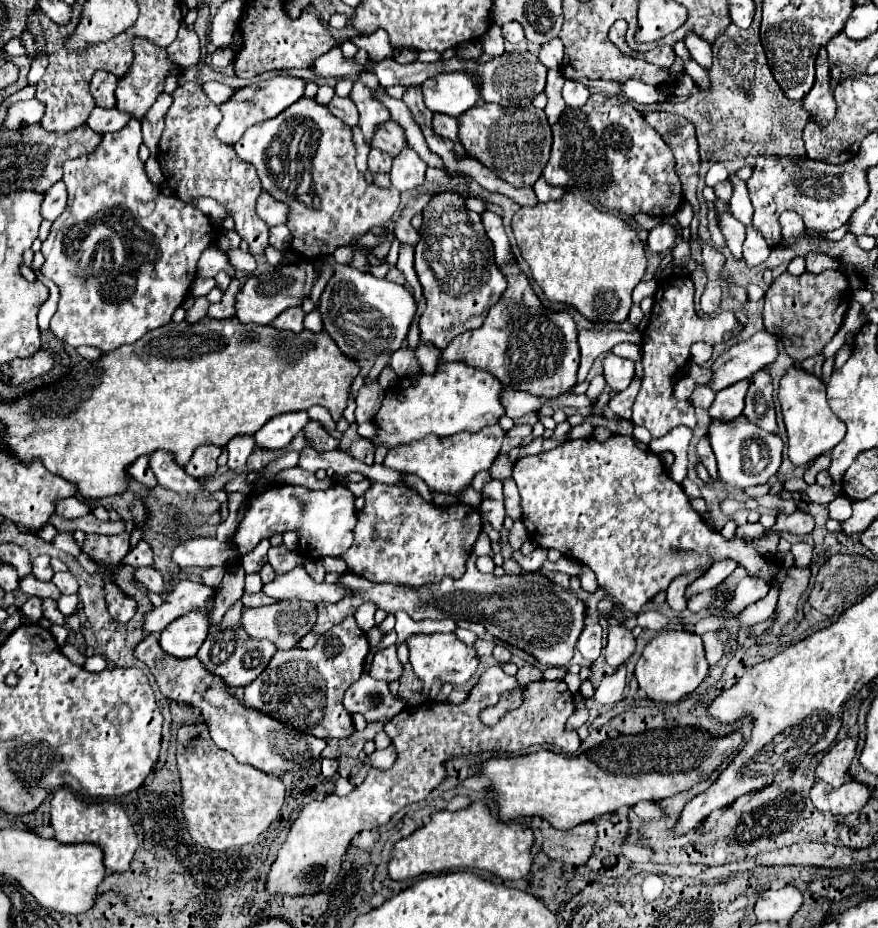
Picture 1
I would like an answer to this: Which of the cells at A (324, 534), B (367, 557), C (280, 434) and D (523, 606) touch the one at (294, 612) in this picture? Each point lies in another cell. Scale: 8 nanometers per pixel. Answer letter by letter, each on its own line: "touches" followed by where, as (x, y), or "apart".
A: apart
B: apart
C: apart
D: touches (311, 628)

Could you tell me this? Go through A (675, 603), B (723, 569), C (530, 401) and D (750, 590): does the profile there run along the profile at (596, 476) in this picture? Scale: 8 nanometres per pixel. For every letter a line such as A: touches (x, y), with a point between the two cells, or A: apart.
A: touches (677, 578)
B: touches (722, 561)
C: apart
D: touches (760, 577)

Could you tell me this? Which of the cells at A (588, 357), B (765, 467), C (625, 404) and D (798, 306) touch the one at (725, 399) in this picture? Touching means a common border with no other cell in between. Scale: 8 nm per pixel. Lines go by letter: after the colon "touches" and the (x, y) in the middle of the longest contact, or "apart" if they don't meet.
A: apart
B: touches (727, 420)
C: apart
D: apart

